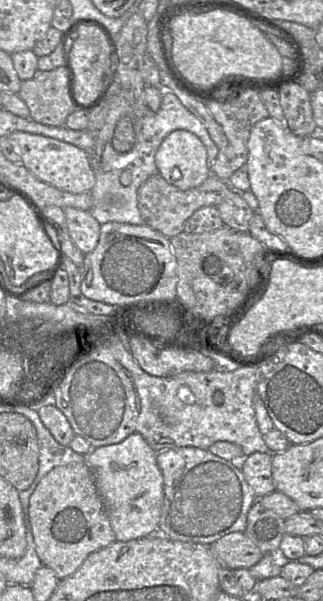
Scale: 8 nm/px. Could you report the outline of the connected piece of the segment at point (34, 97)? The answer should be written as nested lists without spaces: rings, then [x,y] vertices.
[[[64,66],[51,71],[37,70],[31,79],[21,82],[18,96],[26,103],[30,119],[49,126],[64,126],[67,117],[75,110],[69,97],[71,76]]]

